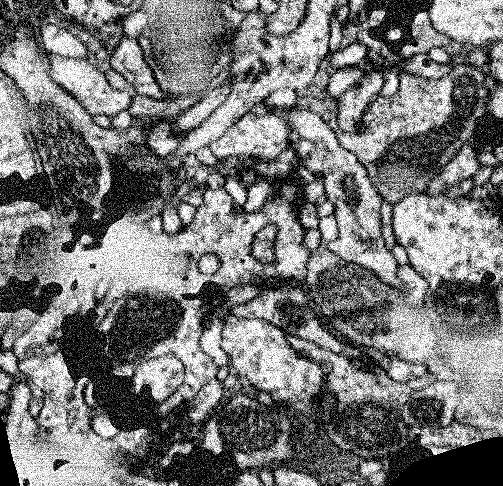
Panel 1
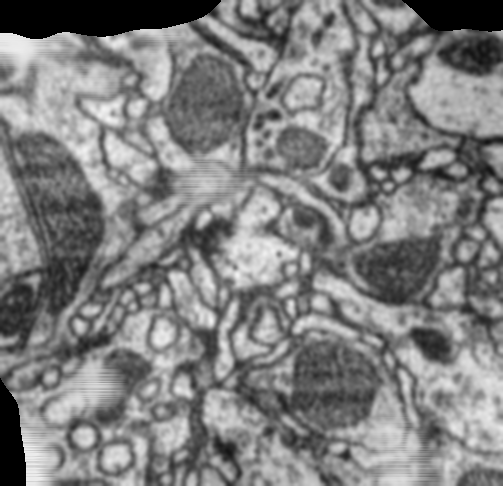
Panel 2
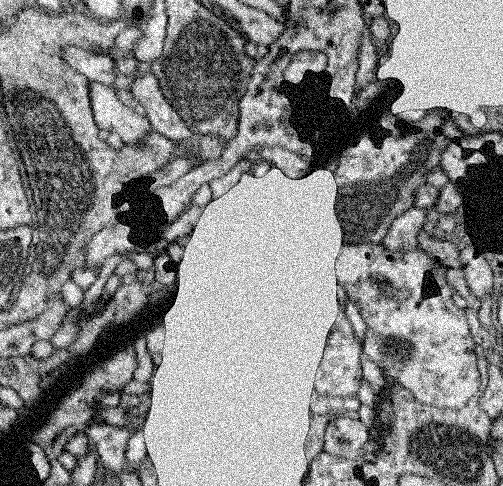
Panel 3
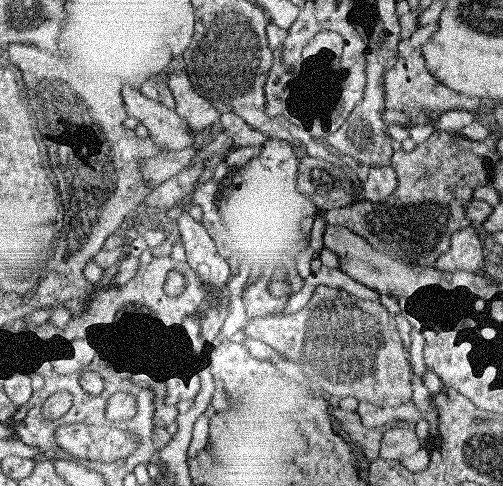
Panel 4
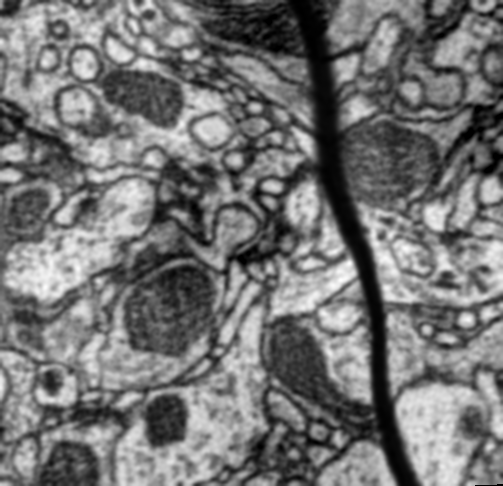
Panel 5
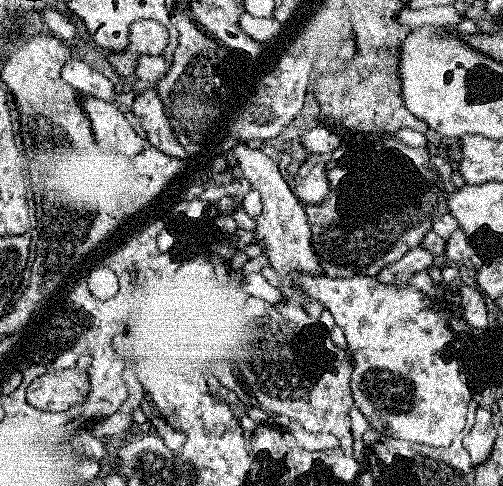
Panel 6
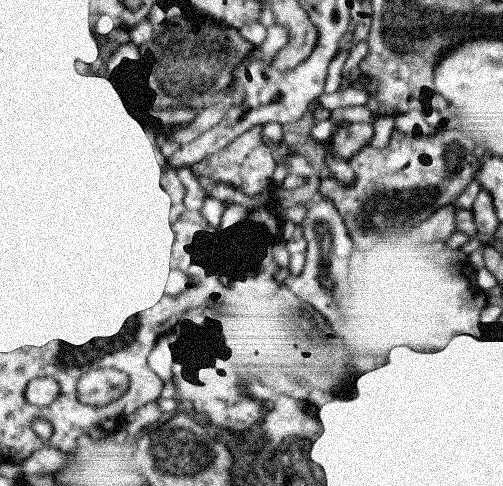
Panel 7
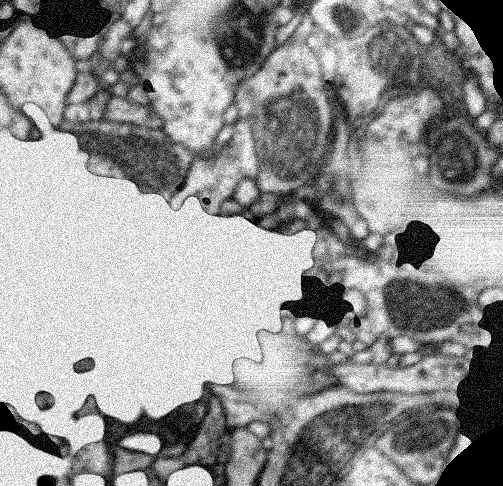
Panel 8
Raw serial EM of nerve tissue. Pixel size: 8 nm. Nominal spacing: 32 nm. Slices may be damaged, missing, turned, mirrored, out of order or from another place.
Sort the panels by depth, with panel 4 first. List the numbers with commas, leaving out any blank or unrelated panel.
4, 2, 3, 5, 6, 8, 1, 7

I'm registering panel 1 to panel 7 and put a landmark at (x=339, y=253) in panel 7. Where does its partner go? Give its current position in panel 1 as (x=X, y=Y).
(x=369, y=206)

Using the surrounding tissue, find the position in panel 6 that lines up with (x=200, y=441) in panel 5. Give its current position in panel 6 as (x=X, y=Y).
(x=416, y=364)

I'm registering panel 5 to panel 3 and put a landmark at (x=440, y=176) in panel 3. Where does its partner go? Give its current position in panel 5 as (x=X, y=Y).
(x=340, y=439)

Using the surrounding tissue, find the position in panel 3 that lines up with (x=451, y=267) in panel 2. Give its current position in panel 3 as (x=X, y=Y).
(x=406, y=211)

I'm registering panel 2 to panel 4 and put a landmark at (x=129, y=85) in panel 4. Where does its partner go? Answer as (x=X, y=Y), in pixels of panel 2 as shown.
(x=110, y=136)

